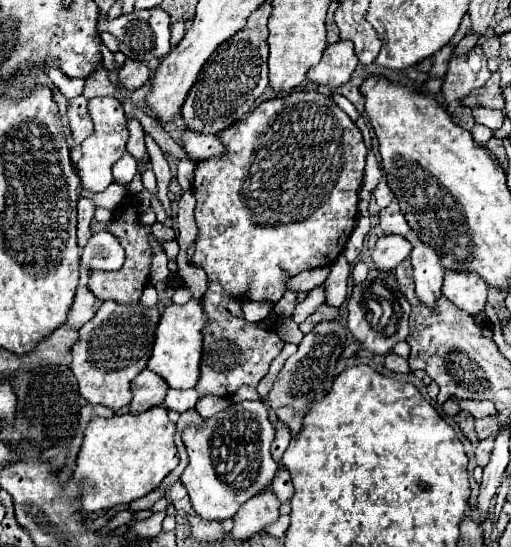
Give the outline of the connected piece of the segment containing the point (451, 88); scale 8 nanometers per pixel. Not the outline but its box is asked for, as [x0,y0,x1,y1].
[443,45,491,101]

